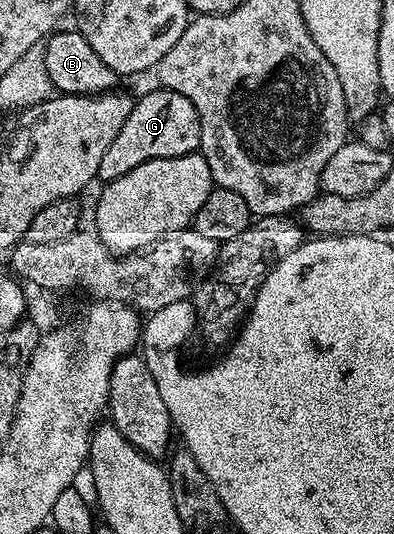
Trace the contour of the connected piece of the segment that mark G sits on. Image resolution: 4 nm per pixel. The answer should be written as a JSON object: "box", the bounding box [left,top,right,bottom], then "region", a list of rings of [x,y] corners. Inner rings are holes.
{"box":[98,90,201,180],"region":[[[156,90],[134,102],[131,117],[123,121],[119,137],[111,141],[111,149],[107,149],[107,153],[103,153],[103,161],[99,161],[98,180],[118,179],[123,173],[143,165],[149,159],[170,159],[180,155],[192,155],[200,148],[201,126],[195,105],[191,105],[187,97],[174,91]]]}

